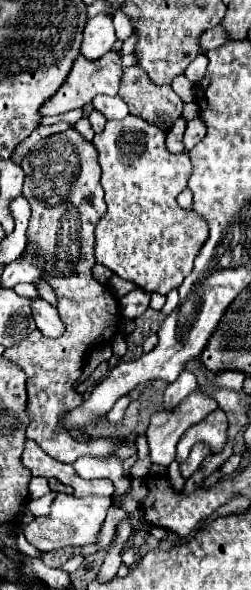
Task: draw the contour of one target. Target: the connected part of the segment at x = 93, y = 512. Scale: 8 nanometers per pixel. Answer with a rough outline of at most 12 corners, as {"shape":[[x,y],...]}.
{"shape":[[58,494],[24,528],[42,552],[96,544],[112,498]]}

